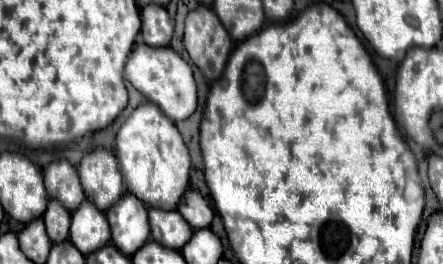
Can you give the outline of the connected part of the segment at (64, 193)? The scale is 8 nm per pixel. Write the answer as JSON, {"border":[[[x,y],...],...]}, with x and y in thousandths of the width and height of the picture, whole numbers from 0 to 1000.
{"border":[[[120,606],[106,636],[97,636],[97,659],[111,750],[138,758],[138,773],[147,773],[147,788],[160,803],[174,788],[174,773],[183,773],[183,758],[192,758],[174,644],[156,606]]]}

